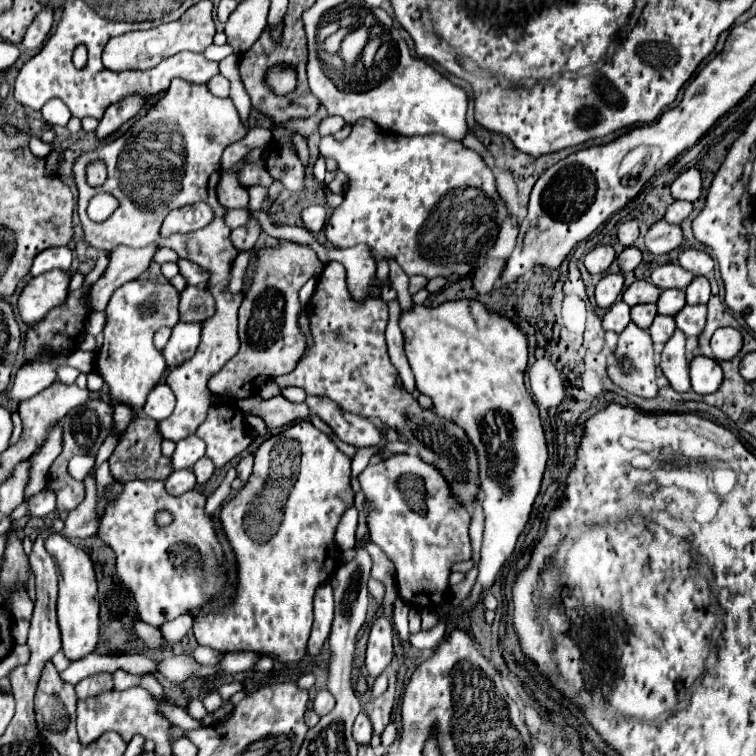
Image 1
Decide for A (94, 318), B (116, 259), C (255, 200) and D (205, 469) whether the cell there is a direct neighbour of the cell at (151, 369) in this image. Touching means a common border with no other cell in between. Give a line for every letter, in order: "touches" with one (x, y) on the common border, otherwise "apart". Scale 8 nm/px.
A: touches (105, 321)
B: touches (119, 287)
C: apart
D: apart

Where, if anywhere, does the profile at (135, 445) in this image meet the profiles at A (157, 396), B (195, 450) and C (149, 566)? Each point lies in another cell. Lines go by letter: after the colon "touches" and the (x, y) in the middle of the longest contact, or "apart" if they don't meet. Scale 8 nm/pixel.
A: touches (150, 417)
B: touches (171, 463)
C: touches (144, 479)

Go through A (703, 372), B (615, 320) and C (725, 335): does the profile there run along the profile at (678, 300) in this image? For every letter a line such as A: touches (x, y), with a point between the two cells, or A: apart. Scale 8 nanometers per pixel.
A: apart
B: apart
C: apart

